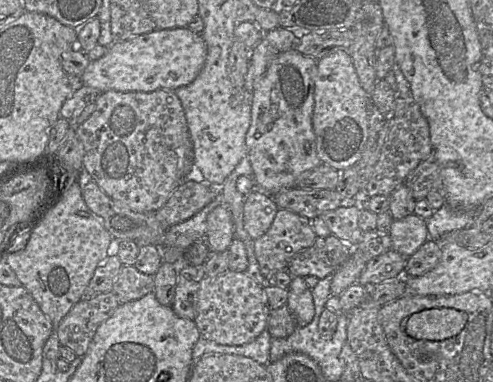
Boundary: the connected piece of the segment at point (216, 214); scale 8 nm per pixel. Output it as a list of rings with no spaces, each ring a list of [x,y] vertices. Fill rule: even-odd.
[[[219,205],[207,217],[206,242],[210,253],[227,250],[234,238],[232,214],[226,206]]]

